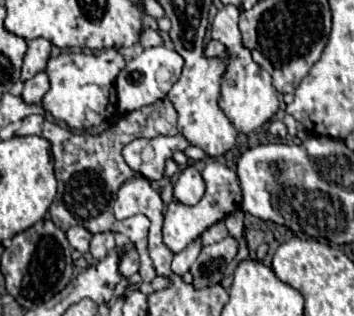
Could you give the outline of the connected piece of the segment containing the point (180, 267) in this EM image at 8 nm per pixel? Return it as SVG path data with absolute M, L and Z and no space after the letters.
M198 239L198 241L194 241L192 245L188 245L182 253L176 253L174 259L172 259L172 273L176 273L176 275L188 273L190 265L196 261L200 249L202 249L202 243L200 243L200 239Z

